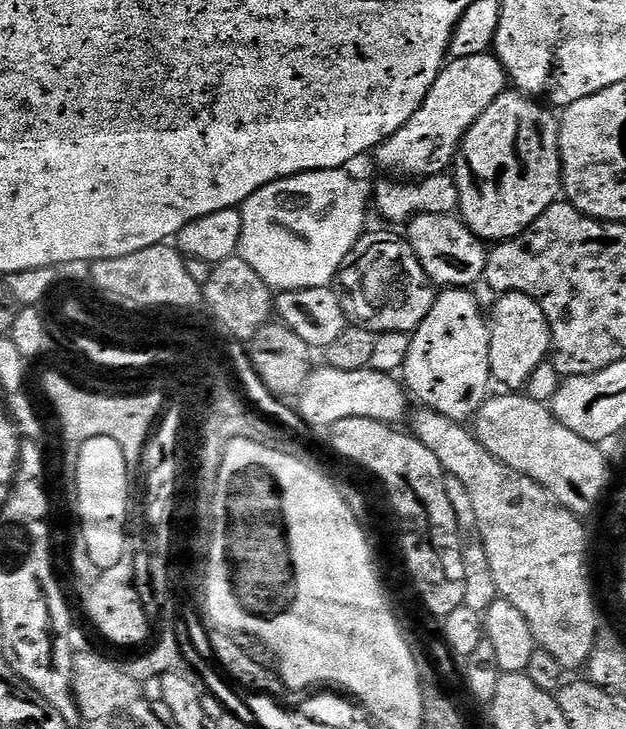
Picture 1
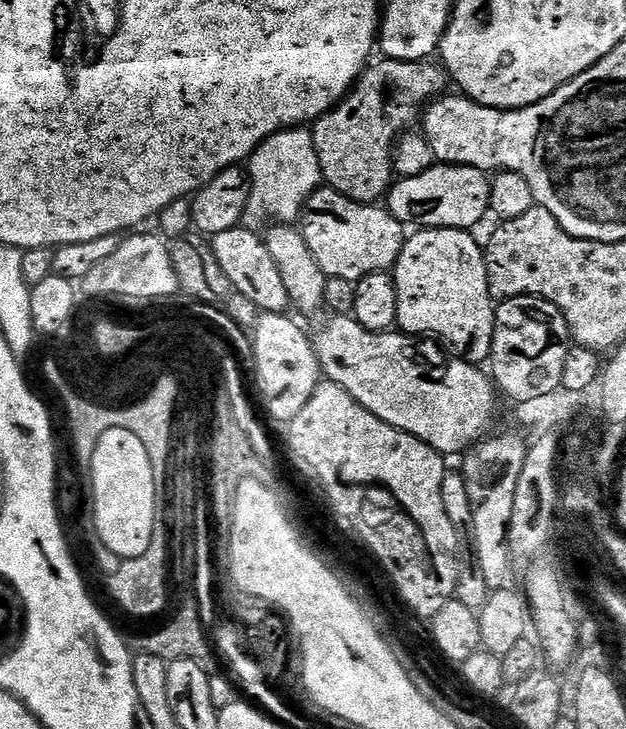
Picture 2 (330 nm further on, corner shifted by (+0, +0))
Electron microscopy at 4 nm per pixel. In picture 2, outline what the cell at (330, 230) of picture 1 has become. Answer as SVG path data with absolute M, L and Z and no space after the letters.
M304 126L283 128L263 140L248 157L246 171L252 181L247 219L272 220L268 222L276 224L295 225L303 213L304 203L321 187L324 179L318 162L318 150L314 150L314 138Z

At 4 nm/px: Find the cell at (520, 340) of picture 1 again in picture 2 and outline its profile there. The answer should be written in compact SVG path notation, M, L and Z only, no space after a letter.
M515 296L499 301L495 309L496 329L490 357L490 376L495 387L517 405L560 390L566 354L574 341L558 306L540 296Z

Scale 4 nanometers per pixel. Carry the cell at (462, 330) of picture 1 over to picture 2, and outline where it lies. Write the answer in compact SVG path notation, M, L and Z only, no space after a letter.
M421 228L413 233L405 239L394 269L398 290L396 328L413 338L441 336L446 343L453 344L468 363L483 365L483 360L485 363L492 354L496 309L488 289L488 271L481 241L476 241L473 233L463 228Z

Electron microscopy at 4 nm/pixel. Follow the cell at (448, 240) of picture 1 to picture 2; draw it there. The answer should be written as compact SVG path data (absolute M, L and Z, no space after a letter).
M327 186L317 188L304 203L298 227L306 238L306 246L310 246L310 254L314 254L318 266L322 266L328 277L355 281L375 272L395 269L406 239L405 225L399 224L387 207L360 204Z

